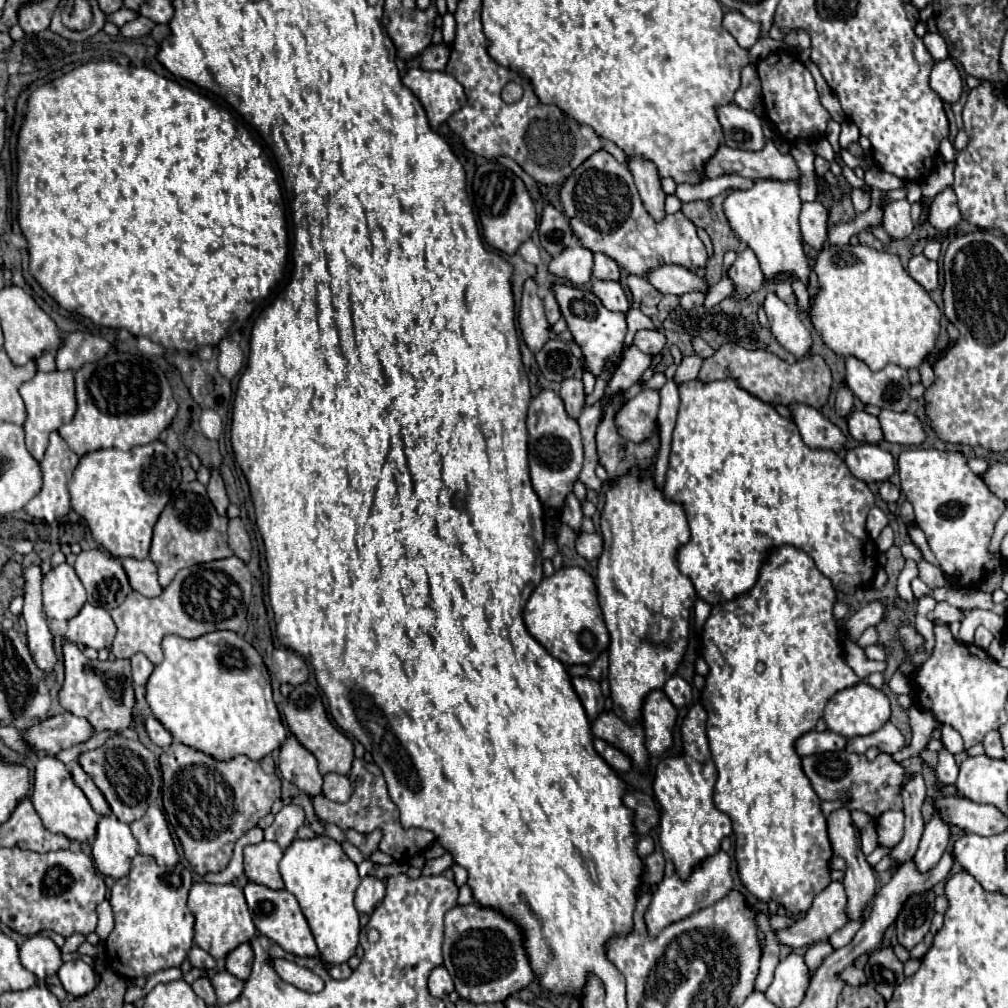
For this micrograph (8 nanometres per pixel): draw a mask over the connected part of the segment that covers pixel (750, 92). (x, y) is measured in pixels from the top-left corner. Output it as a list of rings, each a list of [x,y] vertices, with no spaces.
[[[747,65],[741,71],[741,87],[735,93],[735,103],[739,107],[753,107],[755,101],[761,99],[761,83],[757,77],[757,69],[753,65]]]

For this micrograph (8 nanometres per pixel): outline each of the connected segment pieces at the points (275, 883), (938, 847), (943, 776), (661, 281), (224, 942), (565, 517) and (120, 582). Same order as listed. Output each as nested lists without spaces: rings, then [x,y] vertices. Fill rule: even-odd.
[[[261,841],[257,845],[245,847],[243,863],[247,879],[251,883],[259,883],[269,889],[283,889],[283,879],[277,869],[281,857],[283,849],[273,841]]]
[[[933,813],[931,821],[925,825],[919,849],[913,857],[917,871],[919,873],[931,871],[939,863],[947,845],[949,845],[949,825],[945,825],[945,821],[941,821],[941,817],[937,817],[937,813]]]
[[[945,747],[939,749],[939,759],[937,759],[937,769],[935,771],[937,771],[939,781],[943,781],[945,785],[953,785],[957,781],[959,767],[955,763],[955,757]]]
[[[665,265],[661,269],[655,269],[649,277],[649,283],[657,291],[673,293],[673,295],[683,295],[691,291],[701,291],[701,293],[709,291],[705,277],[699,277],[693,271],[681,269],[679,265]]]
[[[193,883],[187,899],[189,911],[195,917],[195,937],[197,947],[205,949],[215,959],[225,957],[237,945],[249,941],[257,929],[251,921],[243,891],[235,885],[211,885],[211,883]]]
[[[571,493],[567,497],[567,503],[565,503],[565,509],[561,511],[561,523],[569,525],[577,535],[581,531],[581,521],[583,521],[583,513],[581,513],[581,503],[577,501],[577,497]]]
[[[101,549],[81,551],[73,567],[87,589],[89,603],[95,607],[115,609],[131,591],[121,561]]]

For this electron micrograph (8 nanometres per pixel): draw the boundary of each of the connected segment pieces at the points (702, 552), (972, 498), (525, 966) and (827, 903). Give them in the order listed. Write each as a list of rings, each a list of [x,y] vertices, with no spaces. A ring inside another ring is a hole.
[[[723,379],[723,381],[713,381],[713,383],[701,383],[701,381],[689,381],[685,385],[679,387],[681,393],[681,407],[679,407],[679,415],[677,415],[677,425],[673,431],[673,445],[671,445],[671,459],[669,459],[669,471],[667,471],[667,481],[663,487],[663,495],[667,501],[679,503],[685,511],[687,523],[689,523],[689,531],[691,537],[685,545],[681,545],[677,549],[677,567],[683,575],[687,575],[697,591],[697,597],[707,601],[709,605],[717,605],[723,601],[731,601],[743,593],[747,593],[759,577],[759,571],[763,567],[763,563],[767,561],[767,555],[771,549],[777,549],[781,545],[793,545],[797,549],[803,549],[817,565],[817,569],[831,579],[833,589],[837,593],[845,593],[851,595],[857,589],[857,583],[871,583],[873,575],[875,575],[875,567],[877,567],[877,551],[875,551],[875,543],[871,543],[867,529],[865,529],[865,519],[869,509],[875,505],[875,497],[869,491],[869,487],[853,477],[847,469],[847,465],[843,463],[841,455],[835,451],[827,451],[827,449],[811,449],[803,443],[795,423],[791,419],[781,417],[769,403],[759,401],[757,397],[753,397],[751,393],[747,393],[745,389],[739,389],[737,383],[733,379]]]
[[[909,449],[897,459],[901,491],[915,507],[915,525],[927,537],[941,569],[949,573],[959,587],[977,587],[987,571],[999,567],[987,551],[997,519],[1005,511],[1005,501],[995,497],[987,485],[967,467],[963,453],[945,453],[937,449]]]
[[[479,903],[459,905],[447,911],[443,959],[443,967],[451,973],[457,993],[473,1003],[505,1001],[535,979],[521,927],[497,909],[483,907]]]
[[[833,881],[825,891],[815,897],[813,907],[805,917],[797,919],[791,927],[783,931],[775,931],[777,943],[795,949],[829,939],[833,931],[841,929],[847,923],[845,901],[847,895],[843,883]]]

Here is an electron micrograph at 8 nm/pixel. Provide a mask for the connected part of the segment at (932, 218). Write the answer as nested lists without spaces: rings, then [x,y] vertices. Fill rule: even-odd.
[[[951,187],[943,189],[933,199],[933,203],[929,207],[927,221],[939,231],[949,231],[961,221],[961,213],[959,213],[959,207],[957,207],[957,195],[953,193]]]

